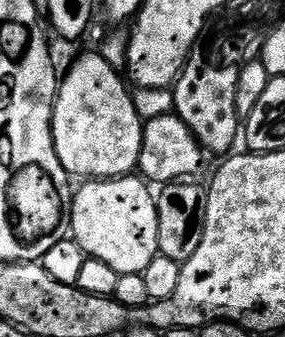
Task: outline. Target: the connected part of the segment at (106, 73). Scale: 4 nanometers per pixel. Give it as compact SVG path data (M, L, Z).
M94 53L80 57L61 77L58 97L54 100L54 145L64 170L72 178L112 180L129 176L138 167L144 121L136 110L131 89L126 89L127 81L118 75L119 69L113 68L101 54Z

